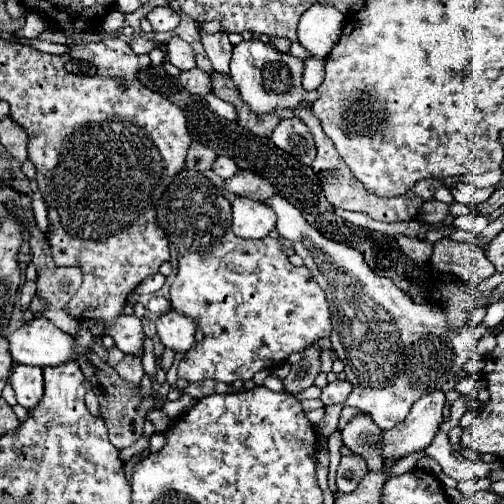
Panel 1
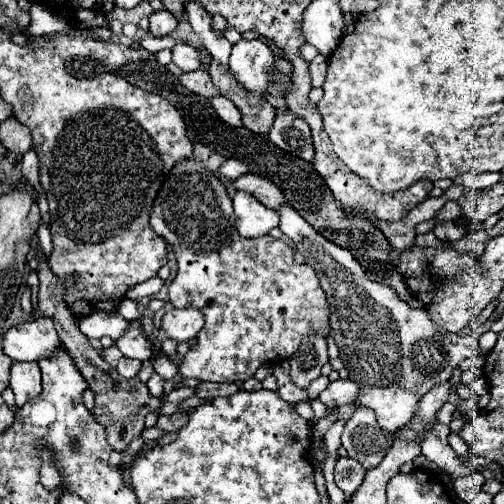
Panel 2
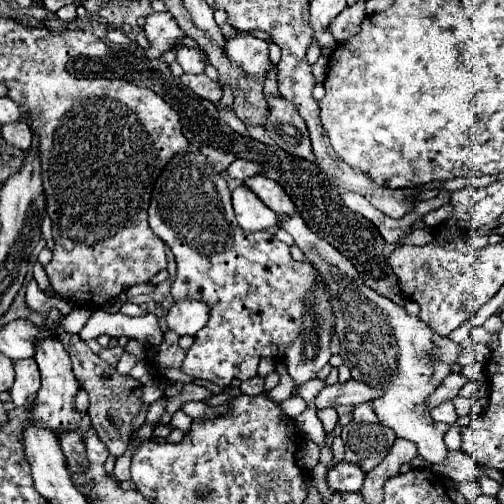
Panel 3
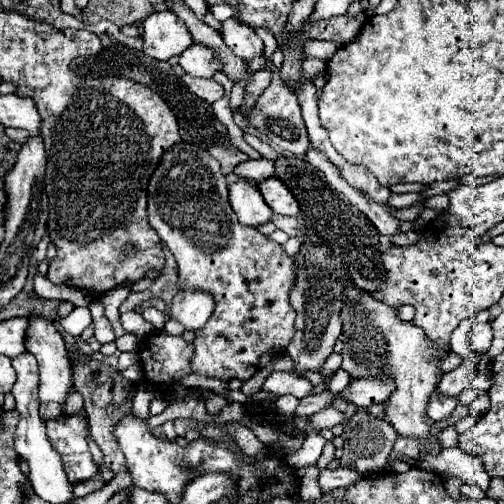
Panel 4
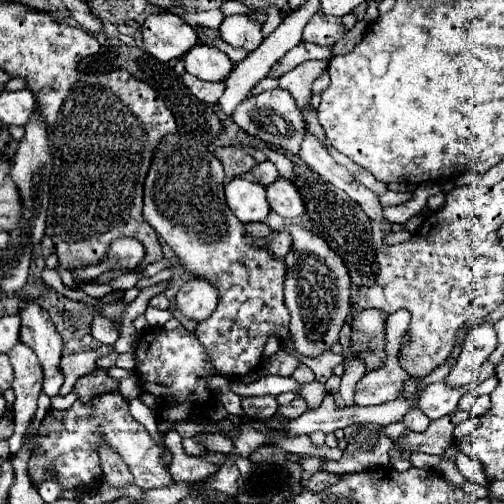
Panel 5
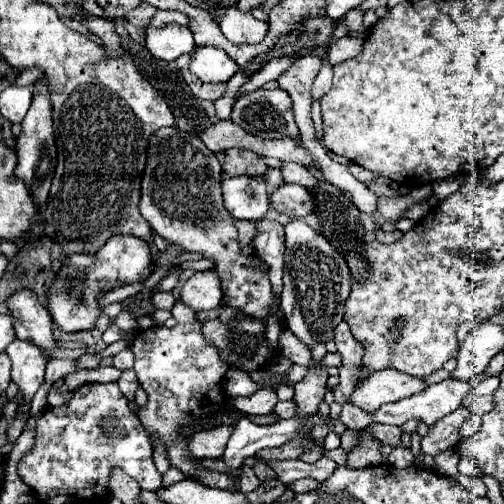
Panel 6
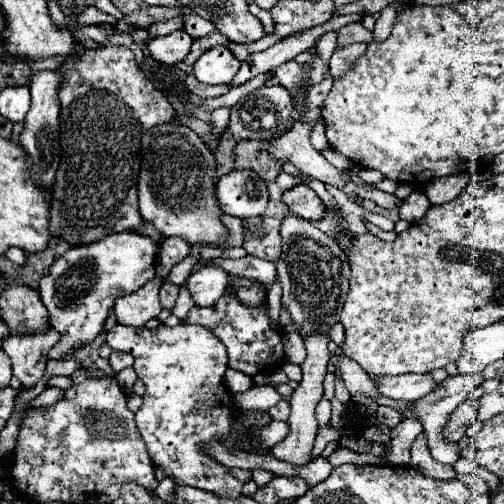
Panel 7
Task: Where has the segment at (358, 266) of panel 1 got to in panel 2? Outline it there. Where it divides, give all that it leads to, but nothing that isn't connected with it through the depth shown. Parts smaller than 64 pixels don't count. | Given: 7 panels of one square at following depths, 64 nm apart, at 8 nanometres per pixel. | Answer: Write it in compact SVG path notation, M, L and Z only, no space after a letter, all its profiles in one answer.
M282 204L278 214L278 228L294 240L296 250L306 258L306 264L314 268L314 272L320 278L320 286L326 292L330 304L332 338L340 350L340 360L344 362L344 368L350 372L350 378L356 384L360 384L360 392L354 404L374 410L380 428L396 432L396 428L402 428L404 424L408 424L408 420L412 420L412 412L416 410L416 404L420 396L424 396L424 392L430 392L434 386L444 384L468 356L476 354L478 338L450 336L450 332L444 332L440 326L436 326L436 322L432 322L426 308L412 308L396 294L394 288L388 288L388 284L372 282L350 250L340 248L334 242L320 236L292 206Z

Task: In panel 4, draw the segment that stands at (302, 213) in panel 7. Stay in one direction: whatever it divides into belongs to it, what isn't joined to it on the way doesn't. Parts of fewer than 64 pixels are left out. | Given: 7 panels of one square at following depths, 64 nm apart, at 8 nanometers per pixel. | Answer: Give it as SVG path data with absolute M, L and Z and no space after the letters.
M268 178L256 184L262 198L266 200L266 204L276 212L276 214L284 214L284 216L298 216L300 208L296 204L296 198L292 196L292 192L288 192L288 188L284 188L284 184L280 184L280 180L276 178Z

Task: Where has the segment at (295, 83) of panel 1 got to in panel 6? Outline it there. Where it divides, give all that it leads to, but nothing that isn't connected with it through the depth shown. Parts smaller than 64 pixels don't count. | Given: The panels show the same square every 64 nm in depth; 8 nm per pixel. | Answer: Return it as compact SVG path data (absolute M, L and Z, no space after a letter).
M228 8L220 22L220 30L232 44L258 44L268 34L268 24L256 20L252 14Z

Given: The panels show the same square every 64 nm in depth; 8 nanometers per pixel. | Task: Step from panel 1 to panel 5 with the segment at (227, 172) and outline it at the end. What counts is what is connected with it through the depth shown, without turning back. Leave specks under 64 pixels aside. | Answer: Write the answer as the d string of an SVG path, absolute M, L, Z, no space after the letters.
M264 160L264 162L256 164L256 166L252 166L248 174L250 174L258 184L262 184L262 186L266 186L268 182L272 182L272 180L278 178L278 170L276 170L276 166L274 166L270 160Z

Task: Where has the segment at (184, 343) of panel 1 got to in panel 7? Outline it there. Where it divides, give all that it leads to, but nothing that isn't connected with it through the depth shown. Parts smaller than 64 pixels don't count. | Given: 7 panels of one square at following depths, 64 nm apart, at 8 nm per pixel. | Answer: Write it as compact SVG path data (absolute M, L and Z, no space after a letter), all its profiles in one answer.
M202 266L198 272L194 272L186 282L194 304L208 308L216 304L226 292L226 276L228 274L218 266Z

